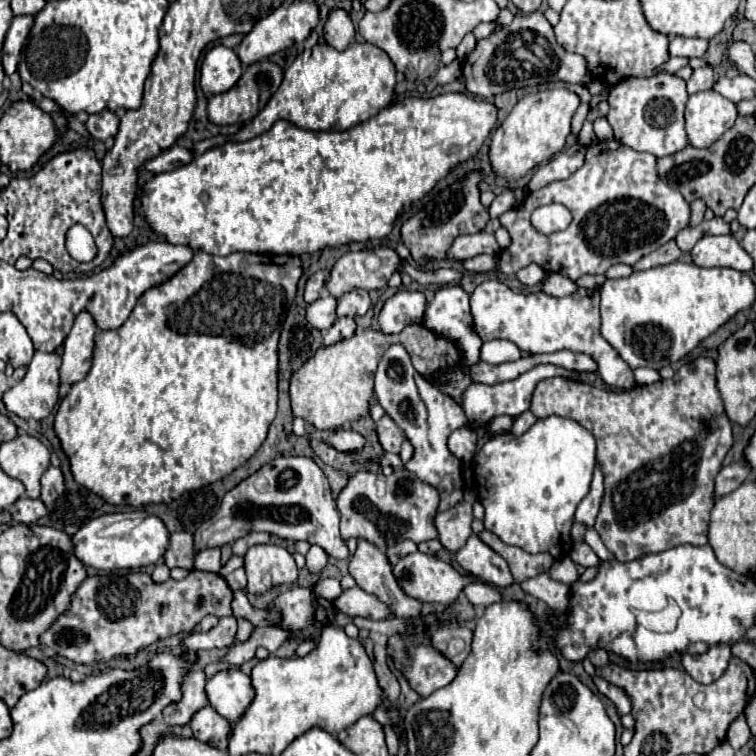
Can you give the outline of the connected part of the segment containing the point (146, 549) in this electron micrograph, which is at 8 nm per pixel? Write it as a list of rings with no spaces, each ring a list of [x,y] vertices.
[[[134,510],[127,514],[103,514],[91,520],[83,528],[79,528],[79,532],[75,532],[71,542],[75,556],[85,566],[107,572],[125,568],[139,570],[141,566],[155,564],[163,556],[169,544],[169,532],[157,516],[150,515],[144,510]]]

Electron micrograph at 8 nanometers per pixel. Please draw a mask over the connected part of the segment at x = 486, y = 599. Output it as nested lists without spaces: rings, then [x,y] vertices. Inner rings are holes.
[[[471,582],[471,584],[467,584],[463,588],[463,594],[477,608],[479,606],[489,606],[489,604],[501,600],[499,590],[495,586],[491,586],[491,584],[485,584],[485,582]]]

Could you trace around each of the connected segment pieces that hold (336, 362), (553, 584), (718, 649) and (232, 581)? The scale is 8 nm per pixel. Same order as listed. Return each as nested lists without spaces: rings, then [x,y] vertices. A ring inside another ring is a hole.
[[[411,324],[403,328],[399,334],[383,334],[379,330],[361,330],[355,332],[347,340],[339,340],[337,344],[323,346],[303,368],[295,370],[291,376],[289,396],[291,396],[291,408],[293,416],[303,418],[307,424],[315,426],[317,430],[331,430],[341,428],[345,422],[357,420],[361,416],[367,416],[369,412],[369,400],[373,396],[373,374],[377,370],[377,364],[383,356],[383,352],[391,344],[403,344],[403,348],[413,358],[415,370],[429,378],[437,370],[445,370],[449,366],[455,366],[461,362],[459,348],[445,338],[435,336],[421,324]],[[429,342],[431,342],[431,364],[429,364]]]
[[[547,572],[535,576],[535,578],[527,578],[521,584],[523,592],[547,602],[555,612],[559,612],[559,616],[563,616],[563,612],[567,612],[567,596],[571,592],[571,588],[567,584],[559,584],[557,580],[551,580],[551,576]]]
[[[715,644],[703,654],[681,654],[683,668],[701,684],[711,684],[717,680],[731,658],[731,650],[727,644]]]
[[[244,567],[234,570],[225,577],[232,591],[243,590],[247,585],[247,578]]]

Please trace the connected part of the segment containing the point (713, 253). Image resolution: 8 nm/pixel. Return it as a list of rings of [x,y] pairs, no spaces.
[[[703,236],[691,250],[691,258],[697,266],[713,268],[733,268],[739,272],[749,272],[753,268],[751,256],[741,248],[735,236]]]

